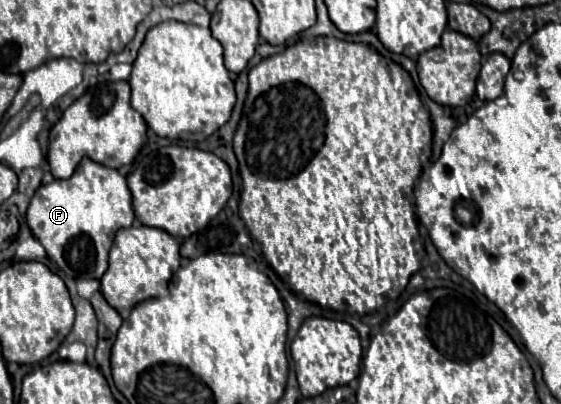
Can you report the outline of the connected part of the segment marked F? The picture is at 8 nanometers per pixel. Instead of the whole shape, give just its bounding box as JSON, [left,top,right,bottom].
[27,158,135,280]

